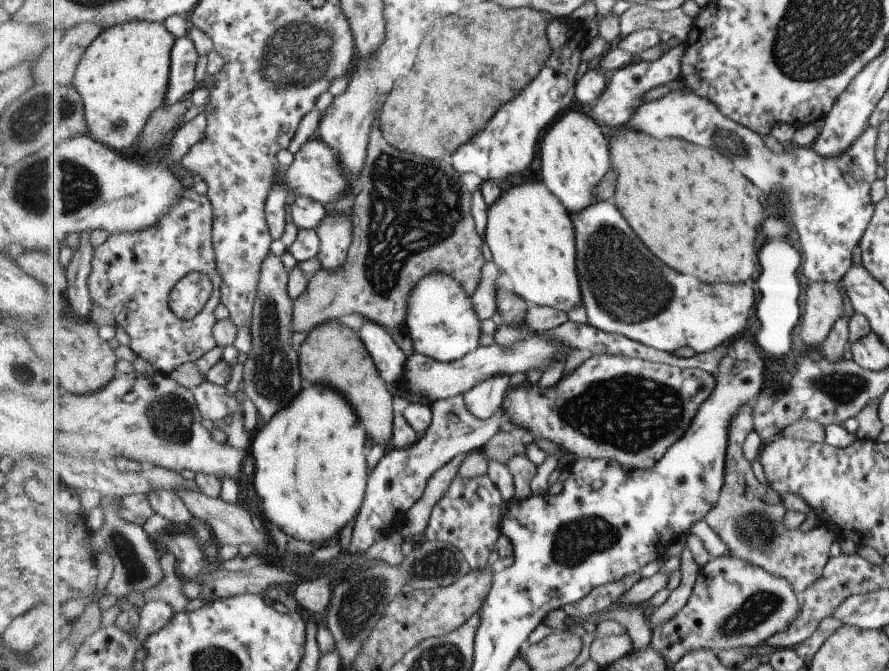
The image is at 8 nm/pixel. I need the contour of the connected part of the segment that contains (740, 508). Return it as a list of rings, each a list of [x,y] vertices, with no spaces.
[[[749,401],[731,423],[725,485],[718,504],[707,514],[705,520],[723,540],[731,557],[749,561],[769,574],[787,579],[794,591],[801,595],[821,576],[833,534],[823,524],[811,527],[808,531],[792,529],[785,524],[788,510],[779,492],[770,484],[757,480],[751,462],[743,454],[745,438],[753,432],[753,409],[753,401]]]

